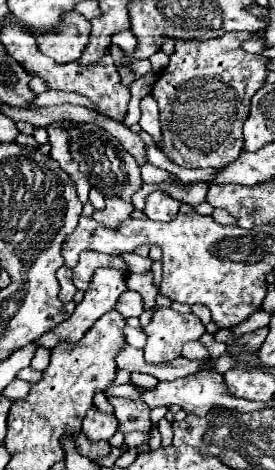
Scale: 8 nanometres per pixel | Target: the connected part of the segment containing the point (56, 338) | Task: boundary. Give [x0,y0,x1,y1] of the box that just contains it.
[36,269,128,351]

